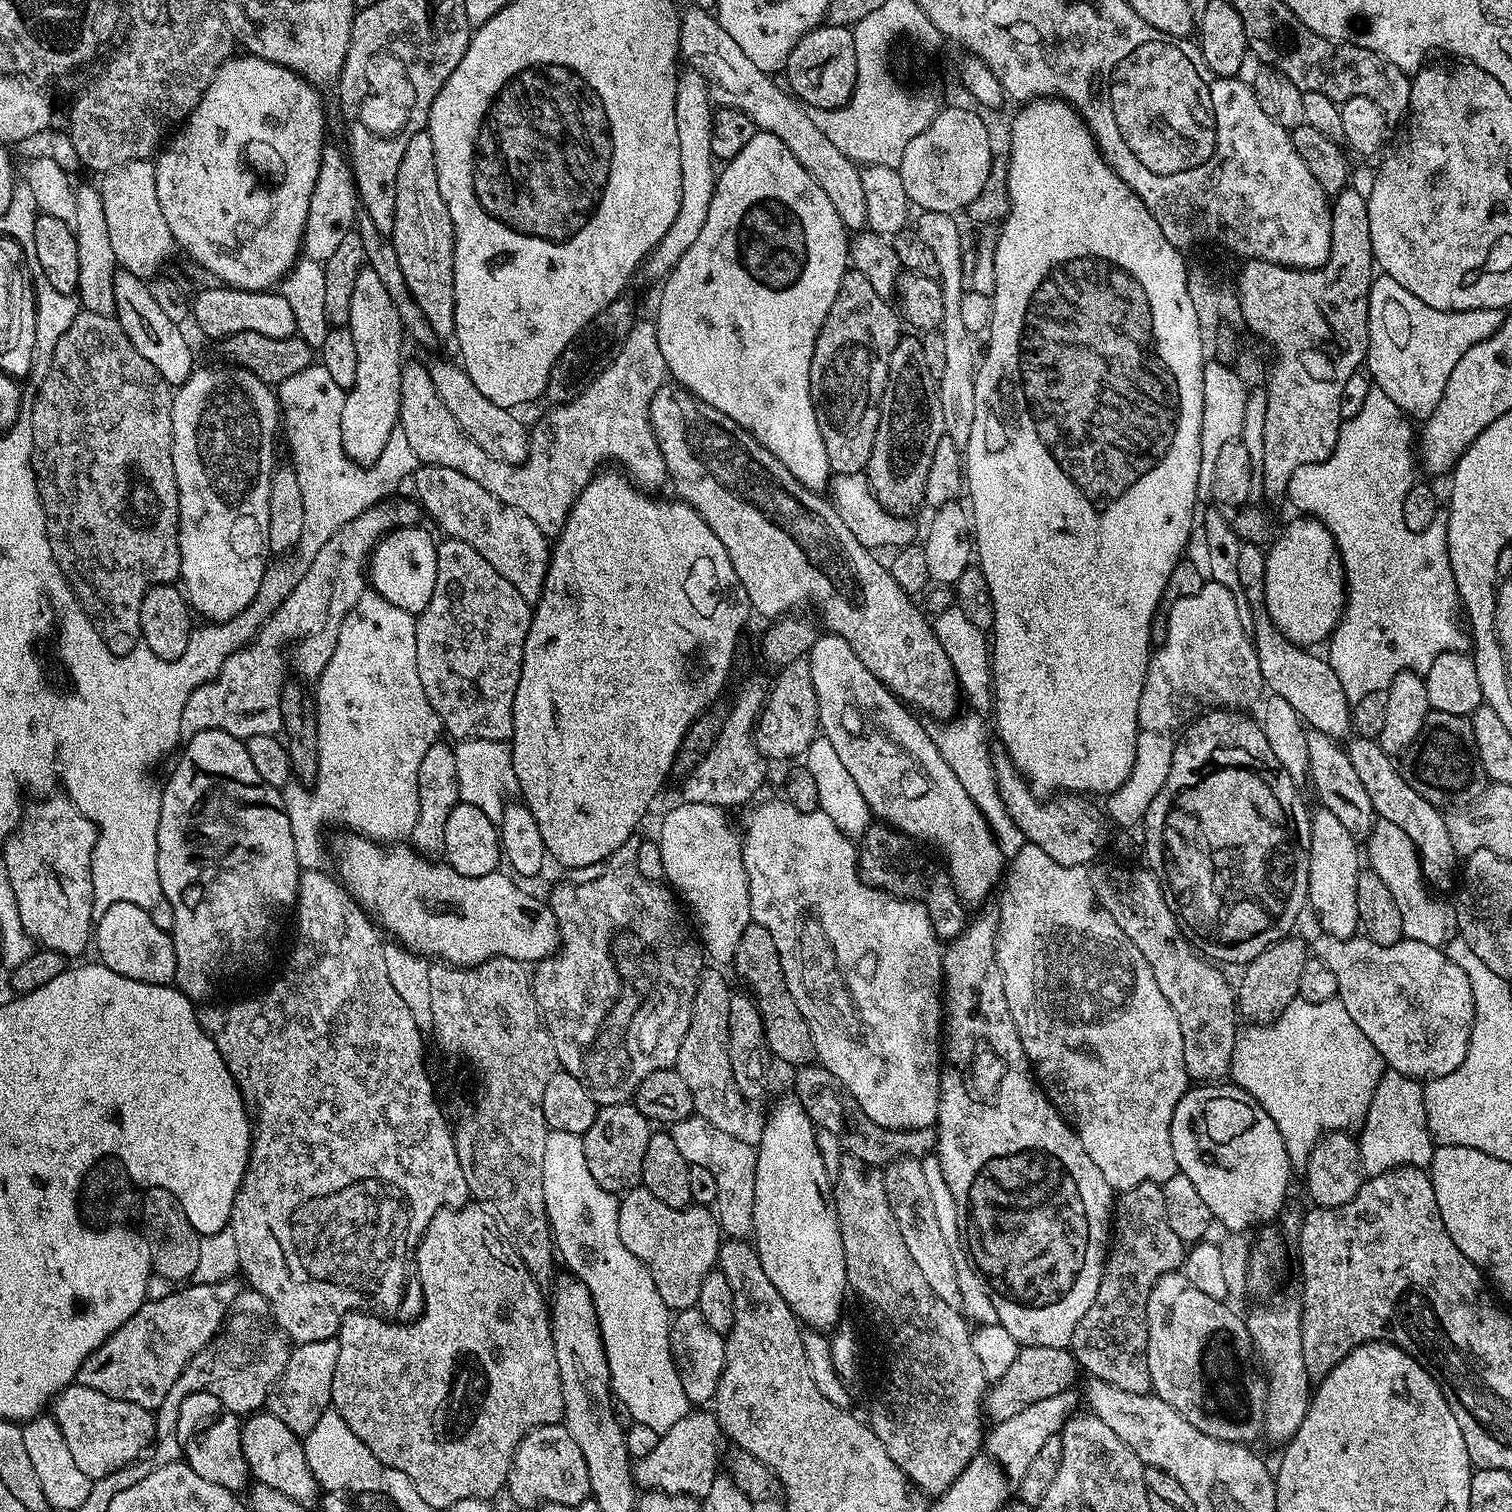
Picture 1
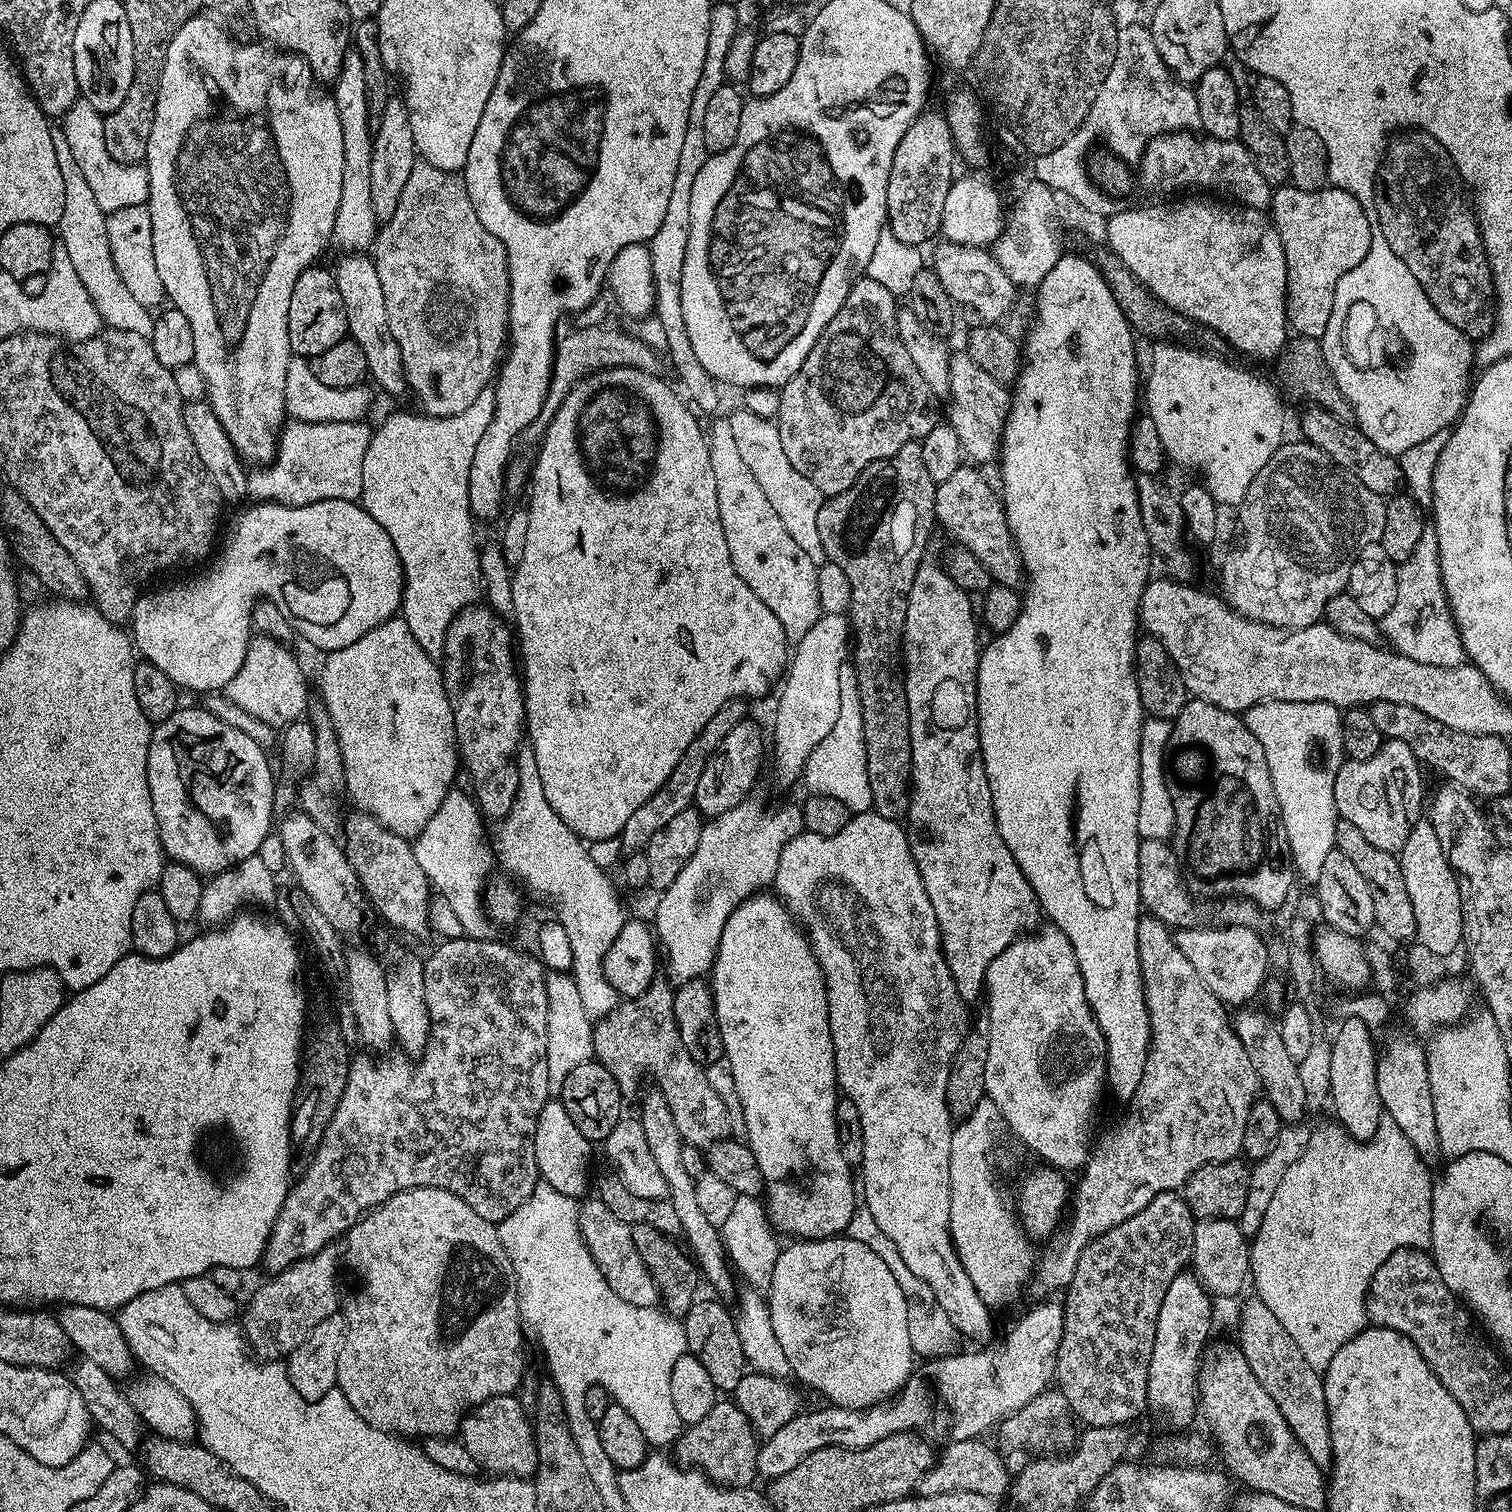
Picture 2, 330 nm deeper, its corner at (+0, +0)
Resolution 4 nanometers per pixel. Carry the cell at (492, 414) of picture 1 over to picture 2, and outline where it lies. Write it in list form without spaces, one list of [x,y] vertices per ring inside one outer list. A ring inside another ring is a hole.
[[[344,254],[334,267],[334,275],[338,282],[338,294],[342,294],[342,306],[346,306],[348,319],[348,336],[358,346],[362,346],[368,363],[368,375],[380,388],[385,388],[390,395],[396,396],[405,391],[404,367],[398,350],[398,342],[394,342],[394,334],[390,334],[390,326],[386,318],[386,298],[382,298],[382,282],[378,282],[376,264],[368,254]]]

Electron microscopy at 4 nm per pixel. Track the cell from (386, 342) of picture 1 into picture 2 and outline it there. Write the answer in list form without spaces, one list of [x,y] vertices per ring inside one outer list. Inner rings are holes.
[[[389,95],[386,110],[375,121],[372,137],[372,157],[370,158],[370,202],[374,202],[374,214],[377,221],[383,222],[394,218],[394,210],[398,207],[398,198],[402,198],[402,190],[410,178],[410,170],[414,170],[418,157],[414,146],[414,134],[410,134],[410,114],[399,95]]]

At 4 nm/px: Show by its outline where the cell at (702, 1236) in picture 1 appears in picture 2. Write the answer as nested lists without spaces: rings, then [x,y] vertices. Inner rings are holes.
[[[599,1198],[585,1199],[579,1205],[580,1231],[583,1232],[588,1247],[592,1250],[592,1256],[600,1267],[600,1272],[606,1278],[606,1282],[626,1302],[643,1308],[655,1308],[660,1304],[660,1287],[654,1282],[650,1270],[646,1270],[646,1262],[634,1248],[632,1241],[632,1225],[614,1218],[614,1213],[602,1203]]]

